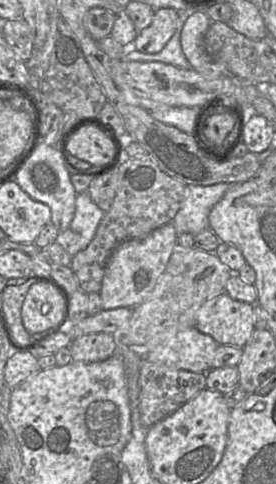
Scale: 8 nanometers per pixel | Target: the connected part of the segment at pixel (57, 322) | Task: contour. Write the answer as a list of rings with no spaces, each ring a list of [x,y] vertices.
[[[36,281],[24,299],[21,316],[30,334],[58,328],[67,321],[66,299],[54,286]]]

